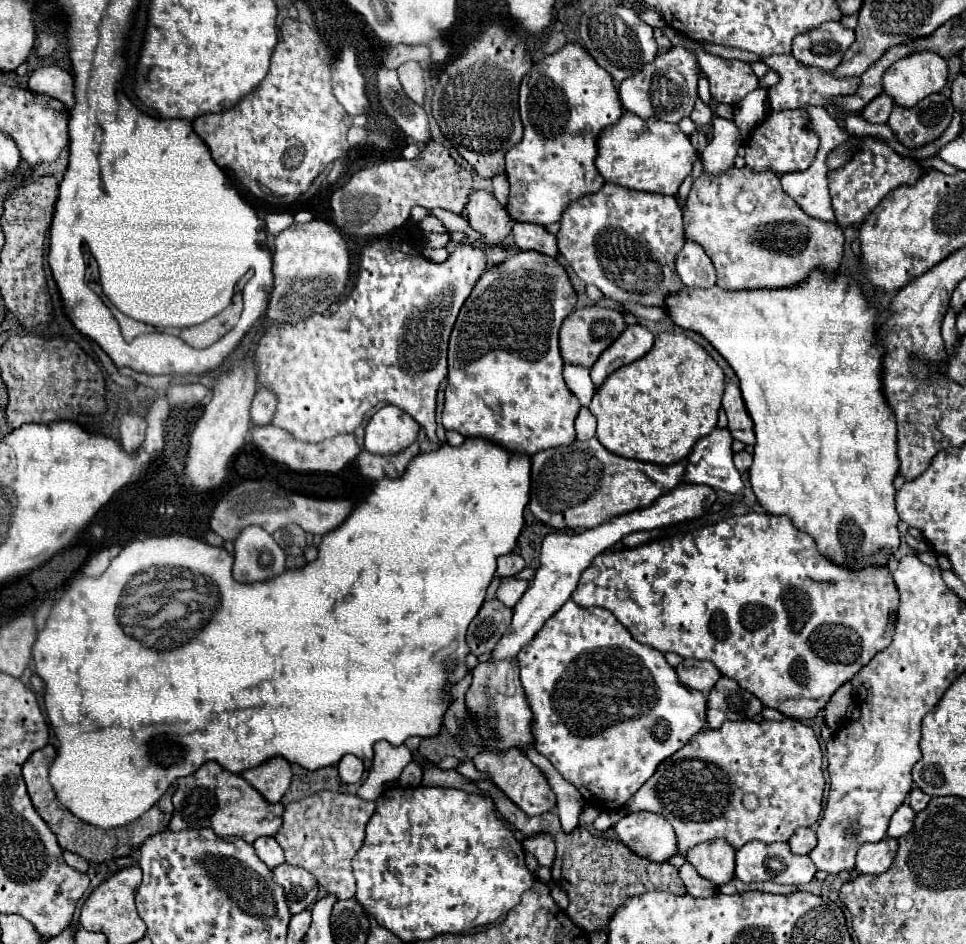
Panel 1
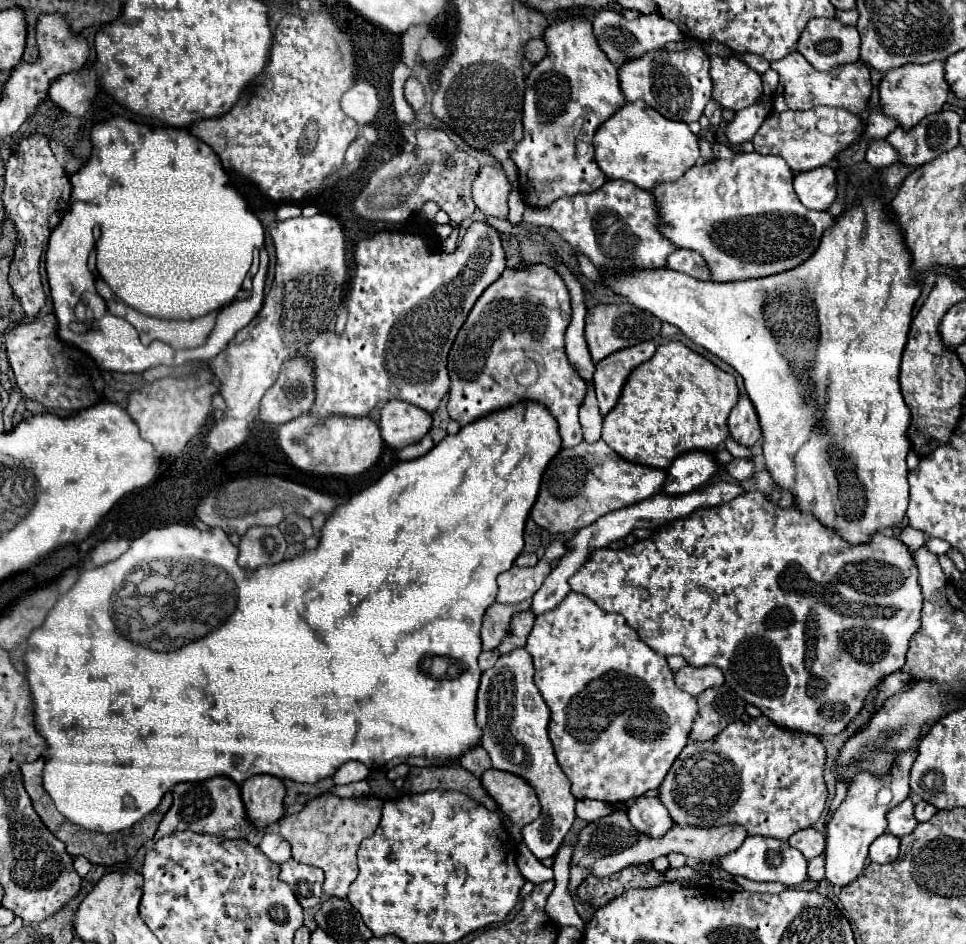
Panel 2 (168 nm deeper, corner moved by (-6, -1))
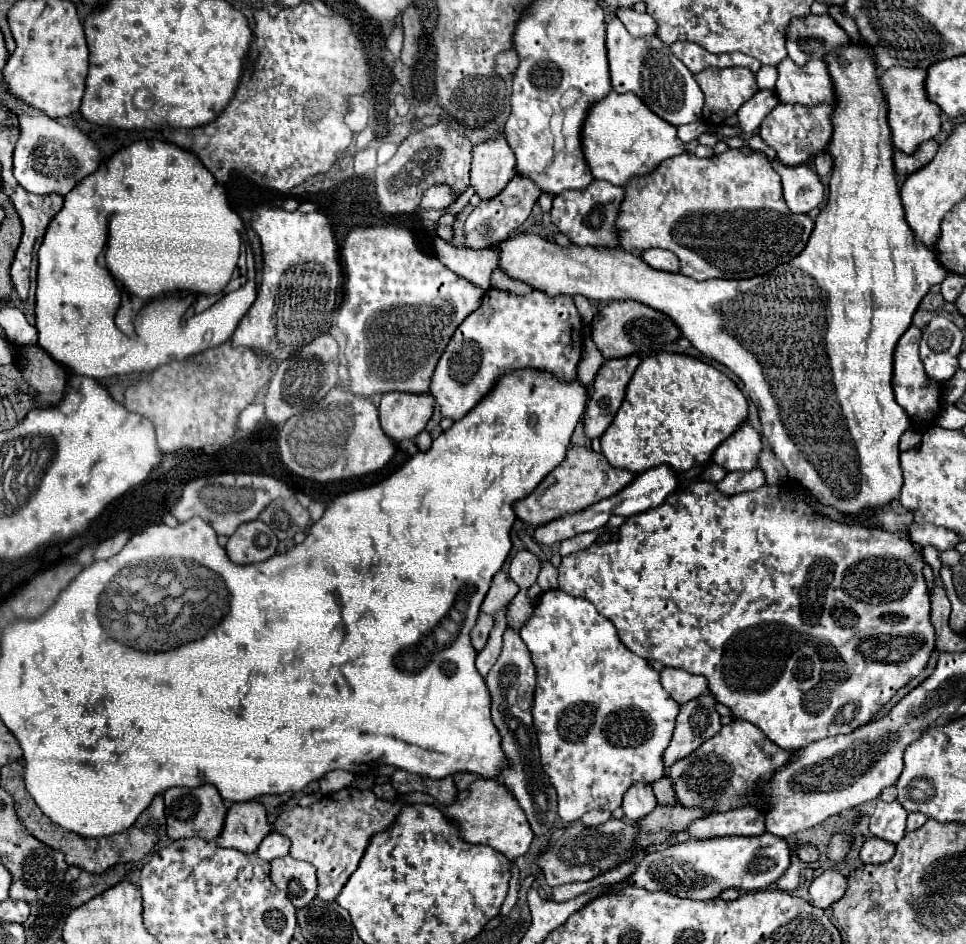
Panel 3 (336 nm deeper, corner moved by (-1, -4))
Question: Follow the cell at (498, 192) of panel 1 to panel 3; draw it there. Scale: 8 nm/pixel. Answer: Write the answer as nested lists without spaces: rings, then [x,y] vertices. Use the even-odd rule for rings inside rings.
[[[436,239],[436,257],[456,275],[480,287],[482,291],[490,289],[490,275],[496,269],[496,249],[466,249],[452,247],[450,243]]]

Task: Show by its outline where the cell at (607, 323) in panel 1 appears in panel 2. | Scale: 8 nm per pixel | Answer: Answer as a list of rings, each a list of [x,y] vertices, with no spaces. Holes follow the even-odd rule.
[[[597,304],[587,310],[585,340],[593,362],[601,362],[603,358],[607,358],[609,354],[621,348],[635,346],[643,340],[653,340],[659,334],[659,326],[661,326],[659,318],[655,318],[651,312],[641,310],[633,304]]]

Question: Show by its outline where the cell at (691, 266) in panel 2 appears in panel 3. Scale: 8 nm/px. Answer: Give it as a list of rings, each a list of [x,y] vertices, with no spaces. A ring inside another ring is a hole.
[[[648,249],[642,253],[642,259],[658,269],[658,271],[668,271],[668,273],[676,273],[678,271],[678,259],[674,259],[674,255],[670,255],[670,251],[664,249]]]

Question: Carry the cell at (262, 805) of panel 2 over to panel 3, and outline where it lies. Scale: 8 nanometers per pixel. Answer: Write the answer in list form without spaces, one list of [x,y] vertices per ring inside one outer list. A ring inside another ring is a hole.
[[[236,803],[226,815],[224,829],[216,841],[218,847],[232,847],[242,853],[254,853],[270,833],[266,809],[260,803]]]

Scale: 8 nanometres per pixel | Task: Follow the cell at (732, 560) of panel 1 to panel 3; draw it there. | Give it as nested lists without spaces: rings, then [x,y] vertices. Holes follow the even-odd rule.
[[[706,481],[690,483],[668,495],[662,505],[628,517],[620,527],[618,541],[592,543],[584,551],[562,557],[562,565],[558,567],[560,589],[572,597],[590,601],[602,617],[614,623],[620,641],[626,643],[632,653],[644,659],[658,659],[668,667],[704,675],[708,679],[708,689],[716,701],[730,709],[732,717],[754,723],[772,743],[784,751],[798,751],[818,739],[852,733],[854,729],[870,723],[872,717],[898,693],[898,689],[918,677],[926,669],[930,655],[936,649],[934,625],[930,621],[930,589],[922,575],[924,557],[906,535],[890,533],[878,525],[870,525],[868,519],[874,517],[876,511],[866,509],[856,515],[846,515],[844,521],[824,515],[806,503],[806,497],[816,499],[810,491],[794,481],[784,485],[764,485],[752,493],[738,495],[724,495],[716,489],[716,485]]]

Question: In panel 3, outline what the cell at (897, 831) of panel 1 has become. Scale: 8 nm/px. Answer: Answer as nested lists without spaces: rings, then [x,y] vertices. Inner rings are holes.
[[[878,801],[870,817],[870,831],[878,839],[898,843],[906,833],[906,817],[908,813],[900,807],[898,801],[892,803]]]

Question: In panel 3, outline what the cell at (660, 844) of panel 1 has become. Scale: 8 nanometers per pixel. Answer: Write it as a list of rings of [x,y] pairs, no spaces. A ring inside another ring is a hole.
[[[632,783],[632,787],[626,791],[624,801],[622,801],[622,809],[624,809],[624,817],[628,821],[638,821],[642,817],[646,817],[656,805],[656,797],[652,793],[652,785],[650,783]]]

